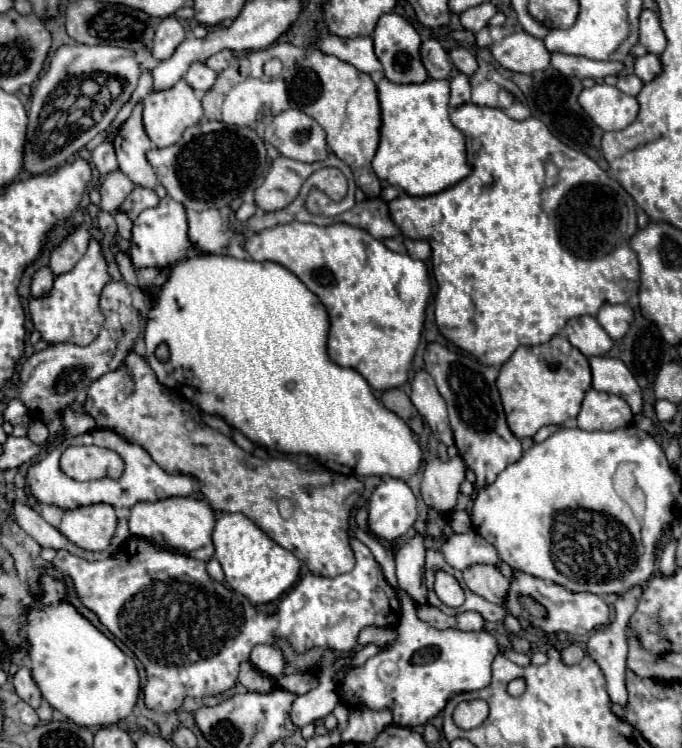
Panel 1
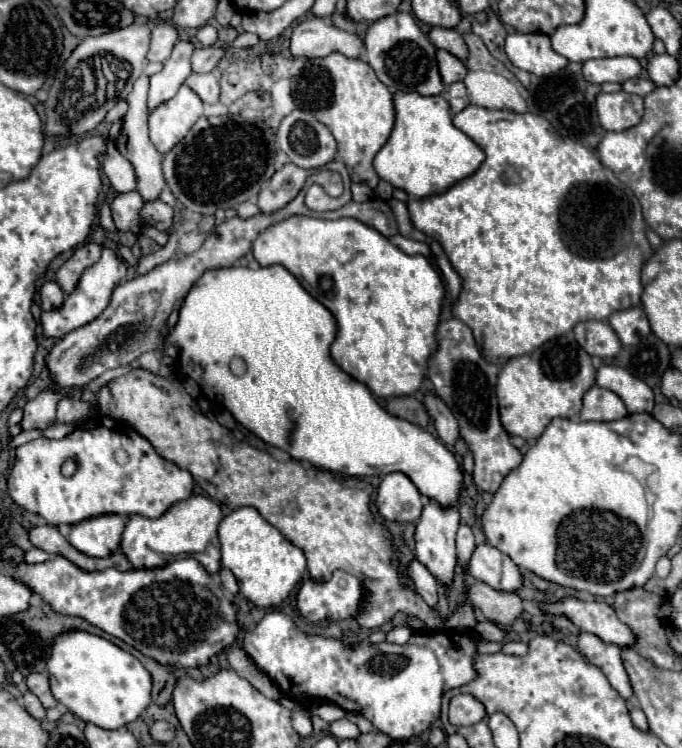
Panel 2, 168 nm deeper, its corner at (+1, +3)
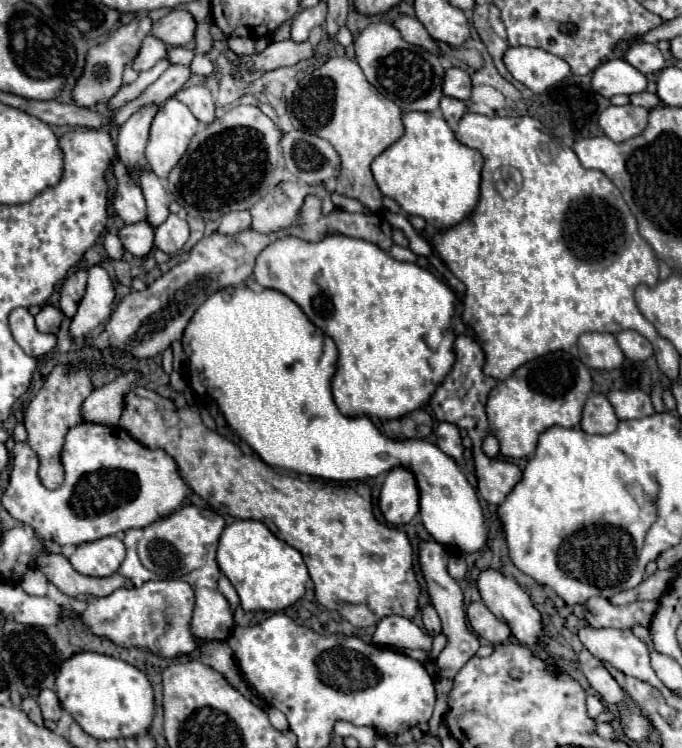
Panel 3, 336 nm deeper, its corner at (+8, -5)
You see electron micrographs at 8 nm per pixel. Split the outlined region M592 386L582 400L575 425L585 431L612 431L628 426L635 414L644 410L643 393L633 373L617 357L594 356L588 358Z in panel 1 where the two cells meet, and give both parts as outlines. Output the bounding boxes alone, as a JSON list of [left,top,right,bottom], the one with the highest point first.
[[588,355,643,414],[575,388,634,431]]

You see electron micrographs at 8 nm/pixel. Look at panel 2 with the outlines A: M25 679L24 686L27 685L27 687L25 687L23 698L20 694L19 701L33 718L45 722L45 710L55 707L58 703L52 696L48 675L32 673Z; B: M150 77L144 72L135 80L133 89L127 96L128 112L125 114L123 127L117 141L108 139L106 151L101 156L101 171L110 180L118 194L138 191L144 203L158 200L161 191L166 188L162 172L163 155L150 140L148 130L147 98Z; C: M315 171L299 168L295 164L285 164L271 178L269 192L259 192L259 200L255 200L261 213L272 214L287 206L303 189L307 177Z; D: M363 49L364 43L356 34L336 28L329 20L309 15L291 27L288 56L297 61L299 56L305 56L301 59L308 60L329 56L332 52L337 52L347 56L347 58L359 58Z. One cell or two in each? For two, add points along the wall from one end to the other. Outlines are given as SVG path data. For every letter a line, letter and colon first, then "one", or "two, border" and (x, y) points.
A: two, border (26, 690), (29, 690), (46, 708)
B: two, border (115, 141), (116, 149), (130, 163), (134, 170), (137, 190)
C: one
D: one

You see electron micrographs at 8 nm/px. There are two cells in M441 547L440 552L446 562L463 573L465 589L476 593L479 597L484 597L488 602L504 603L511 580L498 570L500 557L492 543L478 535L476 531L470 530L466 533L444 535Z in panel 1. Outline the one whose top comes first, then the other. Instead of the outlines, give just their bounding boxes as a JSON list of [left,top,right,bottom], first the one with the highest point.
[[440,530,500,570],[461,563,511,603]]

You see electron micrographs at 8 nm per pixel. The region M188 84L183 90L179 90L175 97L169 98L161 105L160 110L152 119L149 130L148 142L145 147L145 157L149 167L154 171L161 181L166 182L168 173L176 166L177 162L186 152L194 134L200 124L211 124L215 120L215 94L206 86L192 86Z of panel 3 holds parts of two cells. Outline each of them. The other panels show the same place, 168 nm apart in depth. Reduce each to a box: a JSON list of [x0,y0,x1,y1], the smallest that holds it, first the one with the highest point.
[[175,84,215,124],[145,97,199,182]]

